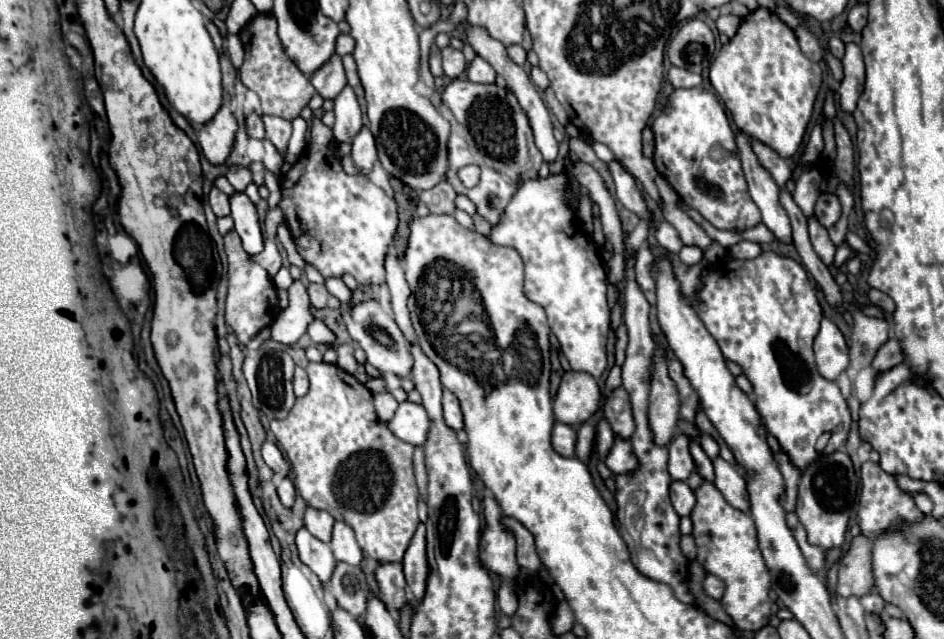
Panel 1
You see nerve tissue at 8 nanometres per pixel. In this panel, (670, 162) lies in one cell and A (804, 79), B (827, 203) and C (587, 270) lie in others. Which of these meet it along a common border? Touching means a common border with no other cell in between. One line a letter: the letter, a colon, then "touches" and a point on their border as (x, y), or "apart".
A: touches (722, 104)
B: apart
C: apart

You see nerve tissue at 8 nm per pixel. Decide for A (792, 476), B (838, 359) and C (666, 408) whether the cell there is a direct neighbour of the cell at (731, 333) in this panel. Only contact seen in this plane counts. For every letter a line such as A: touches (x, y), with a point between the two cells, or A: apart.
A: touches (784, 451)
B: touches (814, 340)
C: apart

